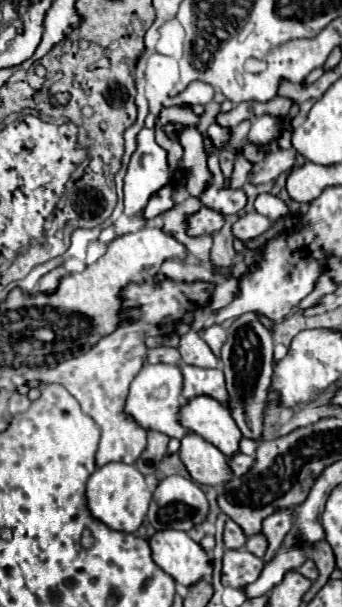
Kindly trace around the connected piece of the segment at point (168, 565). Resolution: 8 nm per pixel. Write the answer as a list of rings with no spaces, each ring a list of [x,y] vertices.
[[[156,531],[148,539],[148,545],[156,565],[184,587],[212,575],[208,553],[184,531]]]

